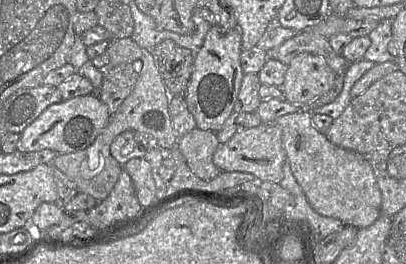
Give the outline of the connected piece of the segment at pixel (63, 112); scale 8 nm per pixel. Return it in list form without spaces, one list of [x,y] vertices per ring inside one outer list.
[[[97,94],[75,97],[50,105],[38,118],[28,125],[20,134],[17,150],[36,152],[45,149],[57,154],[81,151],[89,147],[107,126],[111,114]]]

